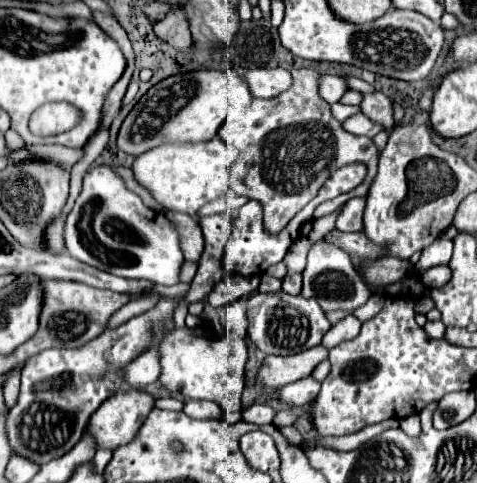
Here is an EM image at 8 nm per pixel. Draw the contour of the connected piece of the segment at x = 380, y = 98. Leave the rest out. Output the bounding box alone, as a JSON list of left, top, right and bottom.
[359,93,395,131]

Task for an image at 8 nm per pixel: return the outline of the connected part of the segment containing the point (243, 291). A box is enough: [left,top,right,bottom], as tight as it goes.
[205,275,259,307]

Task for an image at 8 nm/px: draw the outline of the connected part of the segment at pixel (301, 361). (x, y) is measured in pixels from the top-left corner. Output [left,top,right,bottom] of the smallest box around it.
[257,345,327,389]

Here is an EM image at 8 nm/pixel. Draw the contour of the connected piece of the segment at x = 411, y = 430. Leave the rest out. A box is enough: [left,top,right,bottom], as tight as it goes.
[401,415,421,437]

